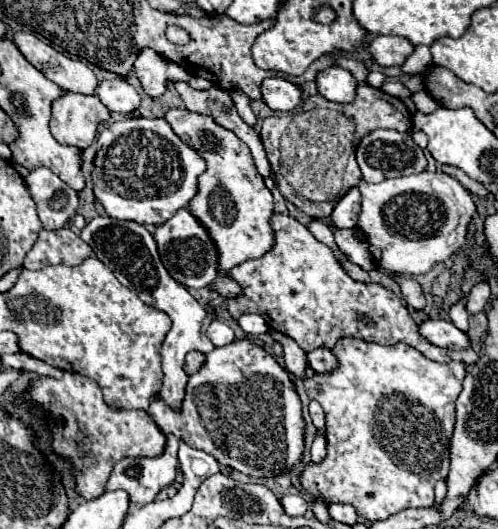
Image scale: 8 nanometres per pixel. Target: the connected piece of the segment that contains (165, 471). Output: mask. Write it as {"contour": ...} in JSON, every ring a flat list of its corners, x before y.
{"contour":[[167,435,167,447,165,447,165,451,163,451,161,457,155,457,155,459,145,459,145,457,121,459,115,465,115,469,113,469,113,473,111,473,105,489,107,491,123,489,129,495,129,501,135,503,135,505,147,505,147,503,151,503,155,499,155,495,163,487,167,487,169,483,173,483,173,479,175,479,177,463,179,463,177,461,177,447,179,447,179,439,175,435]]}

